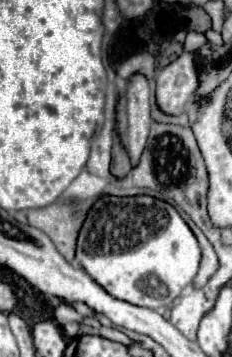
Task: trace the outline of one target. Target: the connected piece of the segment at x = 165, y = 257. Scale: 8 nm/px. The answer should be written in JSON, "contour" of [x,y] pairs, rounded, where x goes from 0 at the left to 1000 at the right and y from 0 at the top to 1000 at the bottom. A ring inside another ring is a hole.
{"contour":[[[444,549],[392,583],[332,672],[332,734],[478,829],[582,857],[728,857],[841,779],[866,728],[849,667],[772,594],[677,555]]]}

